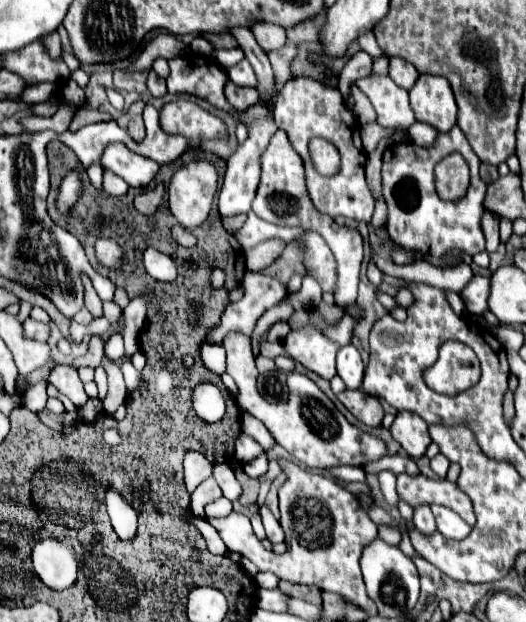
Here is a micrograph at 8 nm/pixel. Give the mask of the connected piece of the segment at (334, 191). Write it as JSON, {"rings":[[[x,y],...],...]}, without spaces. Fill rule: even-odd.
{"rings":[[[291,78],[283,86],[283,94],[277,94],[275,102],[275,124],[283,130],[287,130],[291,144],[295,150],[299,150],[303,162],[305,162],[305,174],[307,174],[307,188],[311,194],[311,200],[315,208],[323,214],[329,216],[347,216],[355,220],[365,220],[369,222],[373,216],[373,194],[365,182],[365,160],[367,156],[363,154],[363,146],[353,134],[357,128],[355,116],[351,110],[345,106],[345,100],[337,88],[331,88],[327,84],[321,84],[319,80],[313,78]],[[311,138],[325,138],[329,140],[341,154],[341,164],[339,170],[331,176],[323,176],[317,172],[311,152],[309,152],[309,142]]]}

